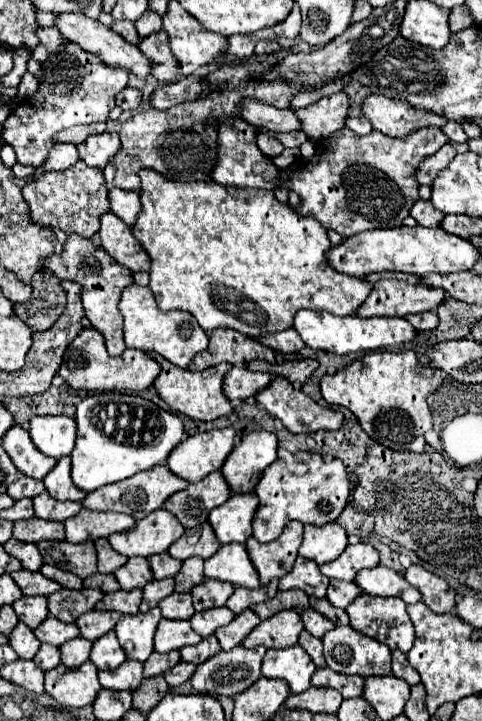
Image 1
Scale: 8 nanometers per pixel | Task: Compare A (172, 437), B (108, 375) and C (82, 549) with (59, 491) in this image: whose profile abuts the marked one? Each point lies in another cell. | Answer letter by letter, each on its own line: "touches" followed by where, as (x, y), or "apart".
A: touches (72, 479)
B: apart
C: apart

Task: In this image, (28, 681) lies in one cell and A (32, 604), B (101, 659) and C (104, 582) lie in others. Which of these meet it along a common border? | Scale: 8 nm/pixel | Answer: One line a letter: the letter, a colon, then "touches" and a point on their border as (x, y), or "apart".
A: apart
B: apart
C: apart

